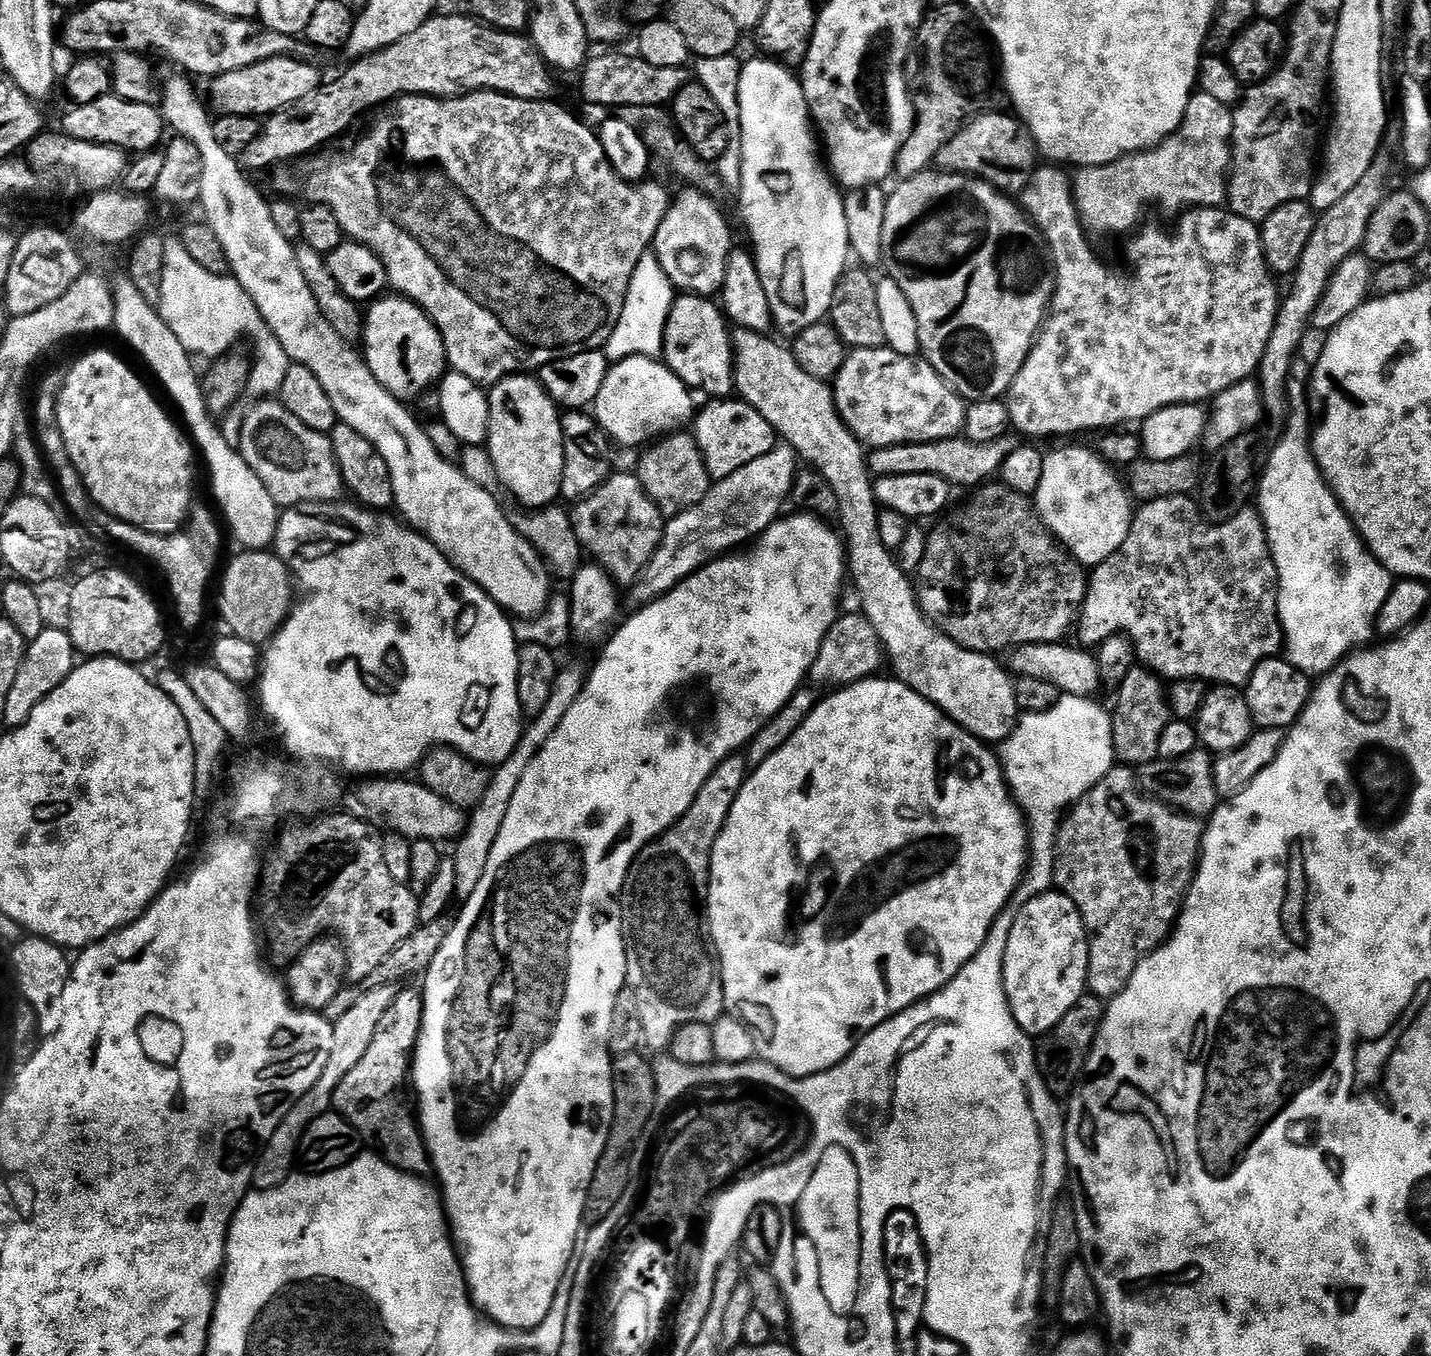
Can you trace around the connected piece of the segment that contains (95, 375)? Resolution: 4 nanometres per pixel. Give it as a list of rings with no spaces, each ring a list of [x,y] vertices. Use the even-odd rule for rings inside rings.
[[[88,352],[84,357],[81,358],[80,361],[77,362],[76,365],[73,366],[72,369],[69,370],[68,373],[65,374],[64,380],[62,376],[62,383],[60,384],[60,393],[56,395],[56,422],[58,424],[58,430],[62,436],[62,442],[66,444],[66,454],[70,454],[70,462],[73,466],[78,470],[78,474],[82,478],[82,482],[86,486],[86,490],[90,495],[92,495],[92,500],[98,505],[99,508],[104,509],[105,512],[109,512],[111,516],[117,516],[120,520],[125,520],[127,524],[133,524],[134,526],[138,526],[142,530],[146,530],[147,532],[153,532],[154,534],[162,534],[163,536],[171,536],[172,533],[180,531],[181,528],[185,527],[188,514],[192,511],[192,506],[194,503],[194,497],[192,497],[192,452],[194,456],[194,448],[190,443],[189,437],[185,435],[182,431],[181,425],[179,423],[176,424],[171,420],[170,417],[164,413],[164,408],[159,404],[158,401],[155,400],[154,397],[148,393],[148,388],[143,384],[142,381],[139,380],[138,377],[135,376],[134,373],[131,372],[130,369],[127,368],[126,365],[123,364],[122,361],[119,360],[118,357],[115,356],[112,352]]]

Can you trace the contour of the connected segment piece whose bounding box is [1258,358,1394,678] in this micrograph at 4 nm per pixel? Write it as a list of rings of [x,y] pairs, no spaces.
[[[1297,358],[1292,362],[1292,369],[1288,375],[1288,415],[1286,423],[1283,425],[1284,433],[1280,436],[1280,441],[1272,448],[1272,453],[1268,456],[1268,465],[1263,465],[1262,471],[1258,476],[1258,500],[1260,496],[1260,505],[1258,511],[1260,518],[1264,522],[1264,529],[1268,535],[1268,545],[1272,551],[1274,558],[1274,566],[1278,570],[1278,578],[1276,583],[1276,613],[1280,616],[1280,625],[1284,631],[1283,651],[1286,658],[1294,665],[1302,674],[1306,674],[1309,678],[1319,678],[1326,675],[1332,668],[1338,667],[1341,660],[1345,656],[1365,647],[1369,643],[1368,640],[1374,636],[1376,632],[1376,619],[1382,610],[1382,606],[1386,602],[1386,598],[1392,593],[1392,585],[1394,577],[1391,572],[1387,572],[1384,567],[1373,558],[1371,552],[1364,547],[1364,542],[1360,535],[1356,532],[1356,527],[1352,525],[1352,519],[1348,517],[1348,513],[1340,503],[1337,502],[1335,494],[1328,489],[1328,484],[1324,480],[1324,476],[1320,473],[1320,467],[1316,465],[1316,458],[1312,455],[1312,441],[1310,439],[1310,400],[1306,395],[1306,385],[1309,383],[1312,375],[1313,365],[1307,364],[1303,358]]]

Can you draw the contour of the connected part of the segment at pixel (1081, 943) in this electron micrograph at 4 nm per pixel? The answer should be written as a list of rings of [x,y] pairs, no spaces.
[[[1059,890],[1043,892],[1038,898],[1034,898],[1029,904],[1023,905],[1017,911],[1016,921],[1010,930],[1010,942],[1006,942],[1006,956],[1002,966],[1002,978],[1004,989],[1010,1010],[1018,1022],[1022,1031],[1033,1038],[1045,1036],[1066,1014],[1070,1006],[1078,1002],[1078,998],[1086,995],[1088,986],[1088,936],[1084,931],[1084,919]]]

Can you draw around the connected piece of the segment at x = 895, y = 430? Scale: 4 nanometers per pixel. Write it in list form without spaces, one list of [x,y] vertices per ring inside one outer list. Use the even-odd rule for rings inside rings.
[[[887,346],[874,350],[851,349],[842,370],[835,378],[832,397],[836,400],[836,409],[846,426],[869,449],[950,440],[959,437],[964,431],[964,397],[959,396],[951,384],[932,369],[929,360],[919,355],[898,354]]]

